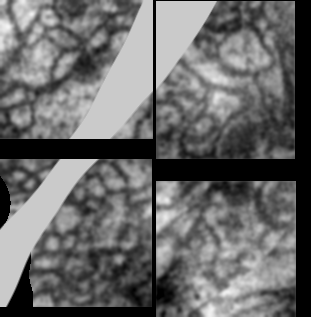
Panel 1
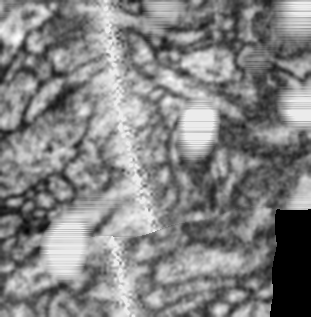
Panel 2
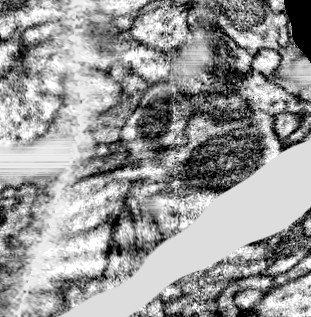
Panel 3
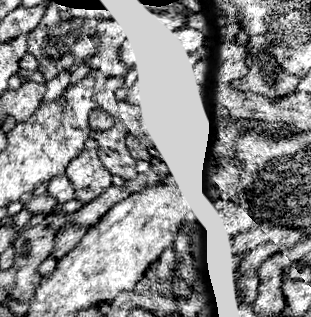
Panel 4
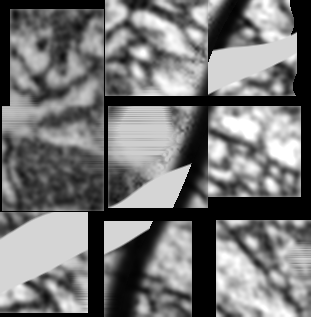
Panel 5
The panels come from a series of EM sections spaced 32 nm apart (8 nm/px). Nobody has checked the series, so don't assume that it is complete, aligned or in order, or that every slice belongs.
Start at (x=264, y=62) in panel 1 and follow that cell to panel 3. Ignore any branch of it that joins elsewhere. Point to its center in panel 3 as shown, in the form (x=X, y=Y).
(x=165, y=27)

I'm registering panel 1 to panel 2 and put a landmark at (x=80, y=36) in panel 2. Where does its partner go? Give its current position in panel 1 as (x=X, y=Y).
(x=91, y=3)

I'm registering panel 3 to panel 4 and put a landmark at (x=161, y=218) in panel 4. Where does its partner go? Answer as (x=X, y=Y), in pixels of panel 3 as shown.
(x=110, y=191)

